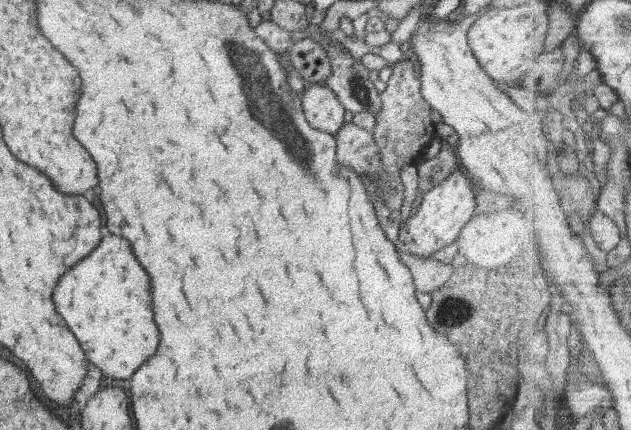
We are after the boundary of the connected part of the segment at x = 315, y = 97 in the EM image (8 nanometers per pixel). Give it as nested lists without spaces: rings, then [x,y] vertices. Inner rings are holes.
[[[308,84],[301,98],[301,108],[305,109],[305,119],[312,127],[335,137],[344,123],[345,107],[326,84]]]

